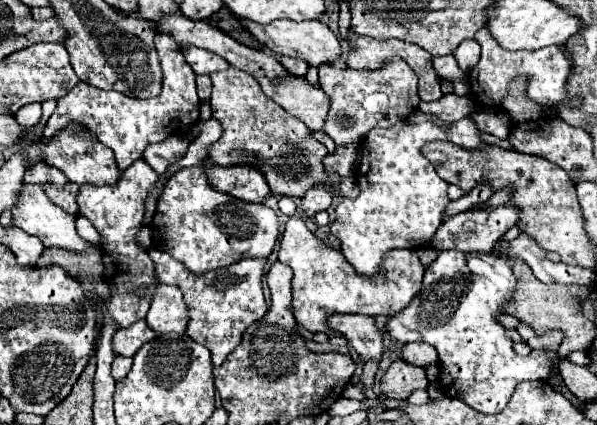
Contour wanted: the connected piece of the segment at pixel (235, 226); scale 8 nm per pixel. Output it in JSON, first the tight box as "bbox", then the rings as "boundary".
{"bbox":[152,167,278,275],"boundary":[[[180,167],[164,187],[152,219],[152,243],[158,251],[170,253],[190,273],[204,275],[246,257],[268,257],[278,239],[278,215],[262,205],[236,199],[214,189],[202,167]]]}

